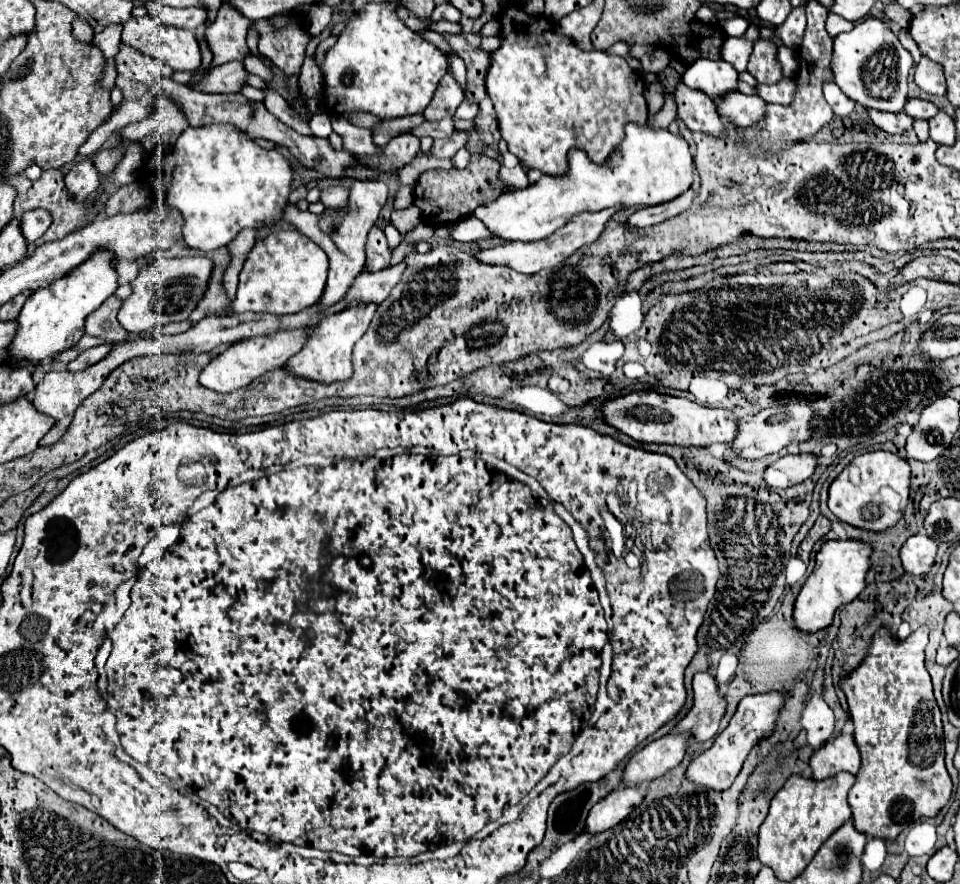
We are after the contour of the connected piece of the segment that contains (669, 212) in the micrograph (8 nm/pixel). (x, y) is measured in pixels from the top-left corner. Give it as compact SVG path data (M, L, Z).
M692 184L684 194L680 194L678 198L666 202L666 204L656 204L656 206L648 206L648 208L640 208L638 212L634 212L630 218L628 218L628 224L630 226L636 226L636 228L644 228L644 226L652 226L652 224L658 224L658 222L664 222L680 212L684 212L696 198L698 194L698 184Z

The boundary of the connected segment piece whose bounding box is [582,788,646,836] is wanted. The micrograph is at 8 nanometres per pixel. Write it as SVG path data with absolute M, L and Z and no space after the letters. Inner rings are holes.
M642 788L612 790L604 800L600 800L598 804L592 806L582 834L596 836L596 834L602 834L608 828L616 826L618 822L622 822L628 816L628 812L632 808L636 808L640 804L644 794L646 794L646 790L642 790Z

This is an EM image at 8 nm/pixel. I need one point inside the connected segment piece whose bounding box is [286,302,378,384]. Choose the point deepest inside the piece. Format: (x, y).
(326, 358)

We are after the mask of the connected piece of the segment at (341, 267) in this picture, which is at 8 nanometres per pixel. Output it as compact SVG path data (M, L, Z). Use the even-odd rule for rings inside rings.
M356 180L352 186L352 192L350 192L350 198L348 198L348 212L324 212L320 218L308 210L300 210L298 206L294 206L290 202L282 210L284 222L296 226L302 234L306 234L310 240L314 240L328 256L328 262L330 262L328 280L326 280L324 294L322 294L320 302L316 304L320 310L330 308L330 306L338 304L340 300L344 300L346 292L352 288L352 282L362 272L364 260L366 260L366 256L364 256L366 236L370 232L370 226L374 226L374 222L378 220L378 214L382 212L386 198L388 198L386 182L382 182L382 180ZM326 234L332 238L330 242L328 242Z

